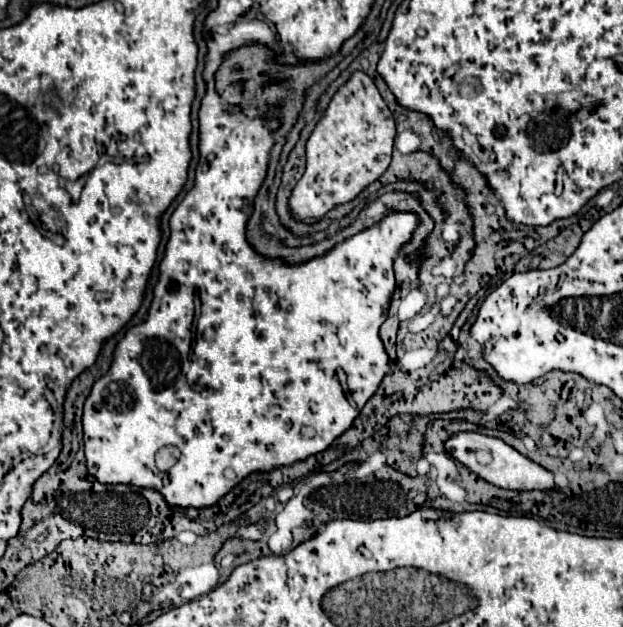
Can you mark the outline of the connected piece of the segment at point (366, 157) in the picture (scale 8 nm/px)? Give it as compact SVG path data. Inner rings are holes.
M354 72L346 80L346 84L336 90L336 94L328 102L328 108L324 110L320 122L316 124L316 128L312 130L312 134L306 142L306 170L288 198L290 214L300 222L314 224L314 222L322 220L324 214L330 212L332 208L354 200L364 188L368 188L374 180L378 180L384 174L384 170L388 168L388 164L392 160L394 136L396 136L394 118L392 118L388 106L384 104L382 96L378 94L372 78L366 76L364 72Z

